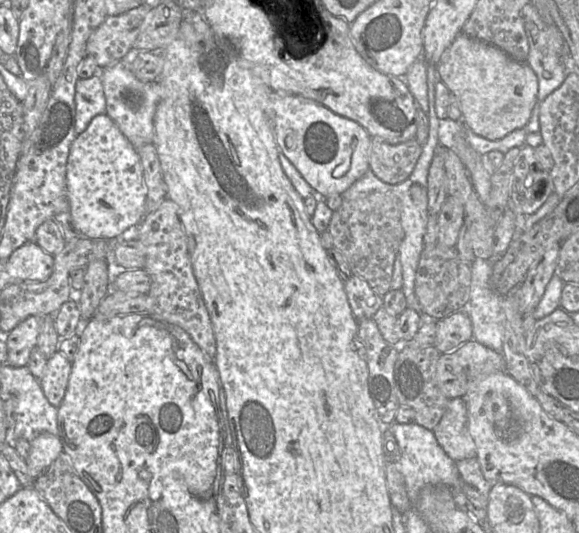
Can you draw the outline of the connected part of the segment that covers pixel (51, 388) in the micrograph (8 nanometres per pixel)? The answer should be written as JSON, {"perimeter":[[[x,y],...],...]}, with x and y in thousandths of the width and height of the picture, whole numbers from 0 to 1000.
{"perimeter":[[[100,659],[81,677],[78,698],[67,713],[85,756],[100,765],[105,758],[121,709],[124,683]]]}

